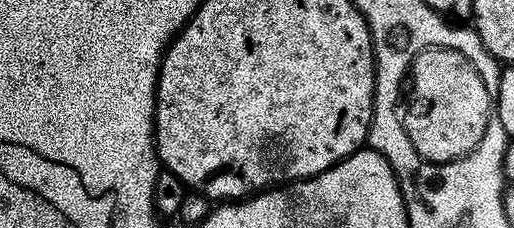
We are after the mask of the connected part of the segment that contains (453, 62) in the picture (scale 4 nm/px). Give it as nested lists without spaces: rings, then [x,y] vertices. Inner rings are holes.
[[[427,48],[415,56],[410,69],[412,90],[402,126],[415,152],[437,166],[459,161],[487,135],[492,120],[492,97],[476,67],[453,48]]]

